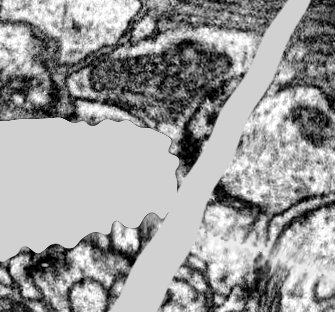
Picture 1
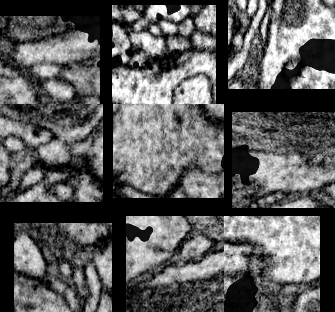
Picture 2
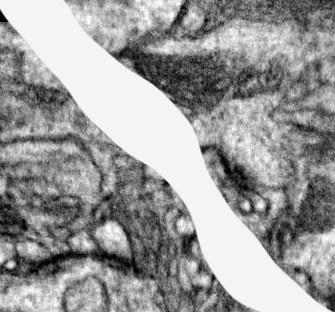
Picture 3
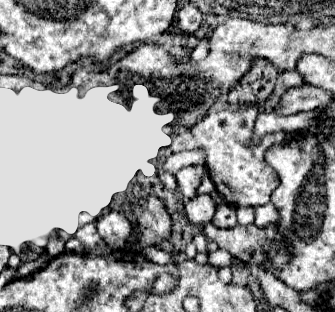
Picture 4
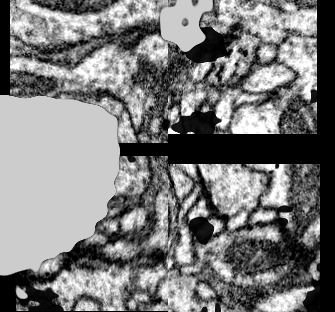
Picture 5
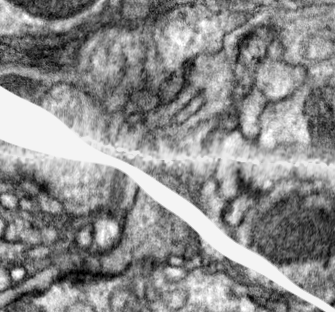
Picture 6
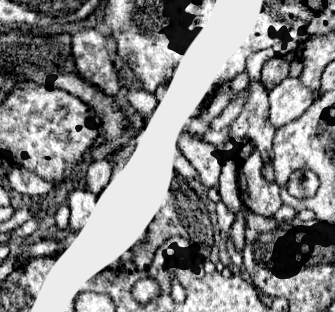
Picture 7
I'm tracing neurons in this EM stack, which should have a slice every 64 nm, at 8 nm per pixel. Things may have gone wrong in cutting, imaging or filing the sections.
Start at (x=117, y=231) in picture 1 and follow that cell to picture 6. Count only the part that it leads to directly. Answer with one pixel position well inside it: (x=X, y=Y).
(x=107, y=231)

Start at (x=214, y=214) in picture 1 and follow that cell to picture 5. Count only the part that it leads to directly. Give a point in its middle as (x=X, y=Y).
(x=182, y=183)

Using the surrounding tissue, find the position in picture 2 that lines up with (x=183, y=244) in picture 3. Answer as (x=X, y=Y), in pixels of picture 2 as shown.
(x=98, y=247)

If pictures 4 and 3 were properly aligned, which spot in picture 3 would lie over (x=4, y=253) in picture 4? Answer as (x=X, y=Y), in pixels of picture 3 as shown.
(x=1, y=256)

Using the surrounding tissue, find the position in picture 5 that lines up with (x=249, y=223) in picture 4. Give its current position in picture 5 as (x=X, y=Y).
(x=235, y=231)

